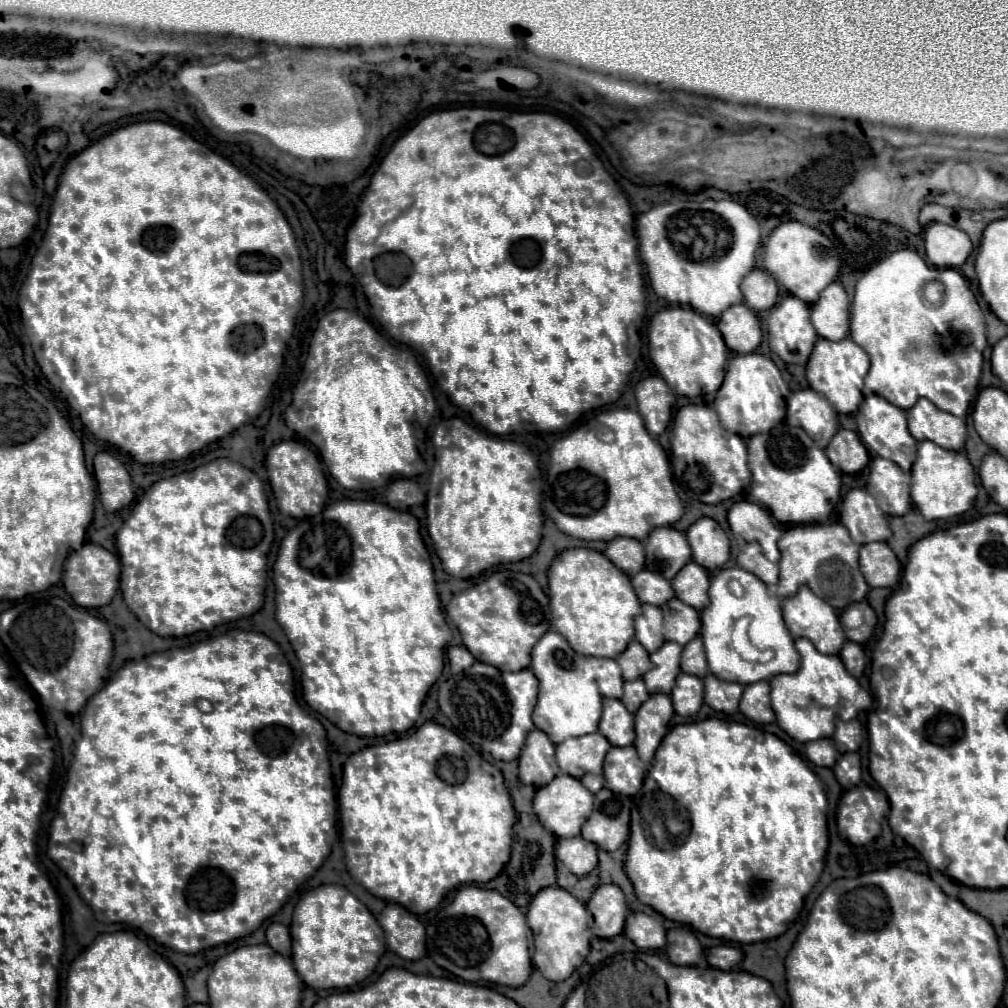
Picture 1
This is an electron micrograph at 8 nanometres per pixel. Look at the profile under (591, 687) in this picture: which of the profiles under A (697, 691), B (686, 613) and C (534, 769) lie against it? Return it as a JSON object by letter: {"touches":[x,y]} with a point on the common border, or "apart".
{"A":"apart","B":"apart","C":{"touches":[545,735]}}

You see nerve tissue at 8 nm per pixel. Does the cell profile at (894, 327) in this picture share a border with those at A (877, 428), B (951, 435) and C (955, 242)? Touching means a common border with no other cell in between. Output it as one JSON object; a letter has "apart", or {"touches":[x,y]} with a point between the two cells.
{"A":{"touches":[887,400]},"B":{"touches":[936,406]},"C":{"touches":[941,267]}}

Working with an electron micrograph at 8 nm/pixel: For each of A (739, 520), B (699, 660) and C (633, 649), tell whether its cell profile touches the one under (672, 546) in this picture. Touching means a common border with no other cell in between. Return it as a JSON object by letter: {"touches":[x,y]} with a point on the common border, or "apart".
{"A":"apart","B":"apart","C":"apart"}

